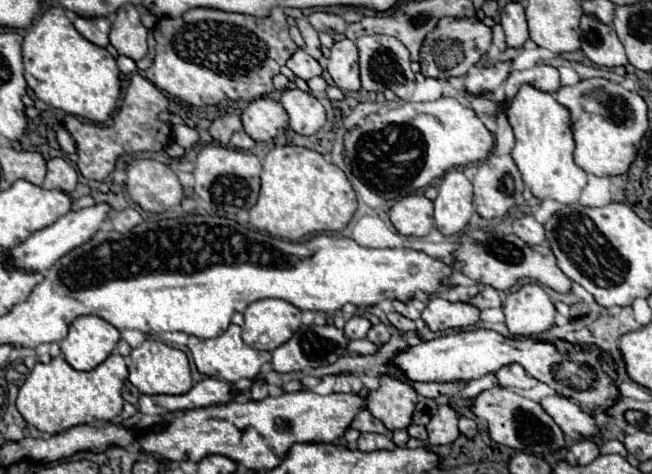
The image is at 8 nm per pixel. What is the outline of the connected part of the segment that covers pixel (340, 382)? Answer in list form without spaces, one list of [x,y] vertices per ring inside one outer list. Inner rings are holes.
[[[339,374],[337,376],[337,382],[335,382],[335,392],[353,392],[353,394],[357,394],[357,392],[361,392],[361,388],[363,388],[363,382],[357,378],[357,376],[353,376],[353,374]]]

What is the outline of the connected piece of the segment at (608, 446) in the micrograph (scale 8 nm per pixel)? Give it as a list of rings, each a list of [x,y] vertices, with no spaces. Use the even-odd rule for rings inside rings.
[[[609,440],[609,442],[601,444],[601,452],[603,452],[603,454],[611,454],[611,452],[615,452],[615,454],[621,454],[623,458],[627,456],[627,450],[625,450],[625,446],[623,446],[619,440]]]

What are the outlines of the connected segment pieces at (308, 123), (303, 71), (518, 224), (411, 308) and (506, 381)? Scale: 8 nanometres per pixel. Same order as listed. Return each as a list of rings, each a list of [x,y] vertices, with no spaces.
[[[289,86],[281,92],[281,104],[289,114],[289,126],[297,134],[315,134],[325,124],[323,104],[309,92]]]
[[[297,48],[297,52],[287,60],[287,66],[289,66],[289,70],[293,74],[297,74],[303,80],[309,80],[313,76],[321,76],[321,72],[323,72],[321,66],[319,66],[319,62],[315,62],[315,58],[311,58],[301,48]]]
[[[527,214],[513,220],[513,232],[527,244],[543,244],[545,240],[545,228],[533,216]]]
[[[417,298],[405,300],[405,302],[393,300],[393,308],[395,308],[395,312],[399,312],[399,314],[411,318],[411,320],[417,320],[421,316],[421,310],[425,308],[425,304],[421,300],[417,300]]]
[[[509,364],[509,366],[503,366],[501,370],[495,372],[497,380],[501,386],[507,386],[507,388],[533,388],[537,384],[535,378],[531,378],[523,366],[519,364]]]

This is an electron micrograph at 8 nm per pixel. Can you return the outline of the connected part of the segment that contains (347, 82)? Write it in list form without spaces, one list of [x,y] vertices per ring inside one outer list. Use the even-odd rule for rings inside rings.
[[[339,40],[331,48],[327,70],[333,82],[341,90],[359,90],[359,64],[357,64],[357,46],[351,40]]]

